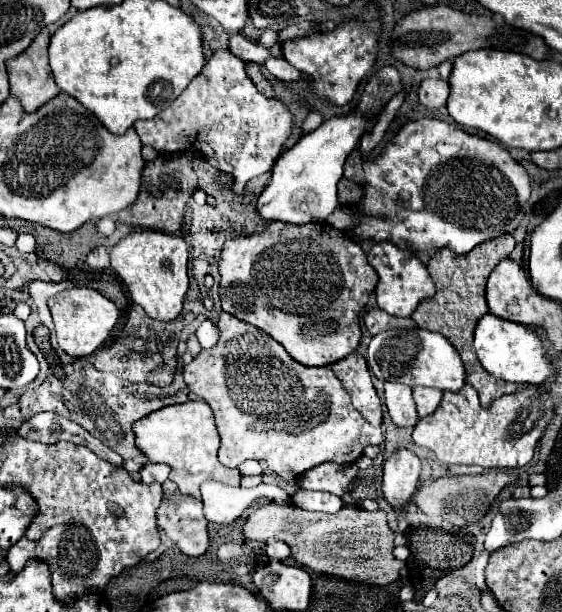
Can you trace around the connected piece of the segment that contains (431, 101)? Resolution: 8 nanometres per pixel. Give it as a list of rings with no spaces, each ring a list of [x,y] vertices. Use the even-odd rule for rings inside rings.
[[[425,79],[419,87],[419,101],[427,109],[439,109],[447,103],[449,83],[443,79]]]

